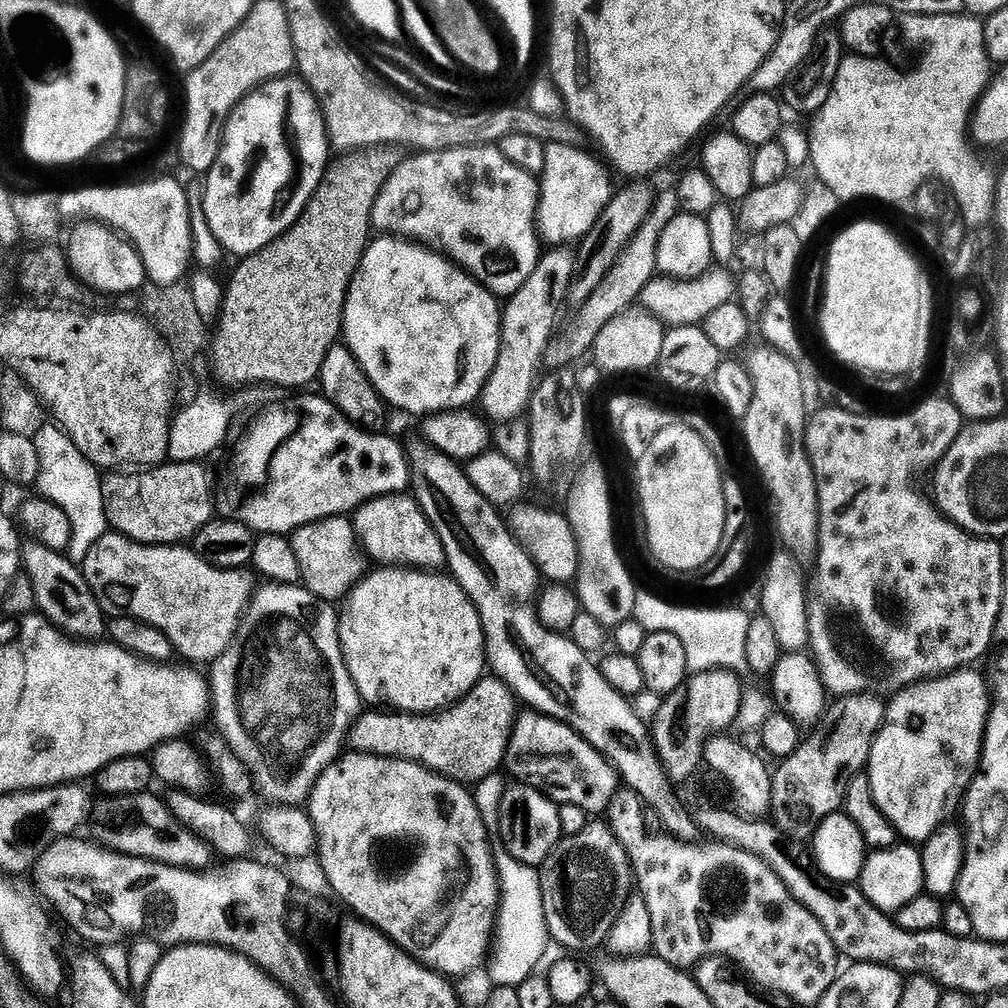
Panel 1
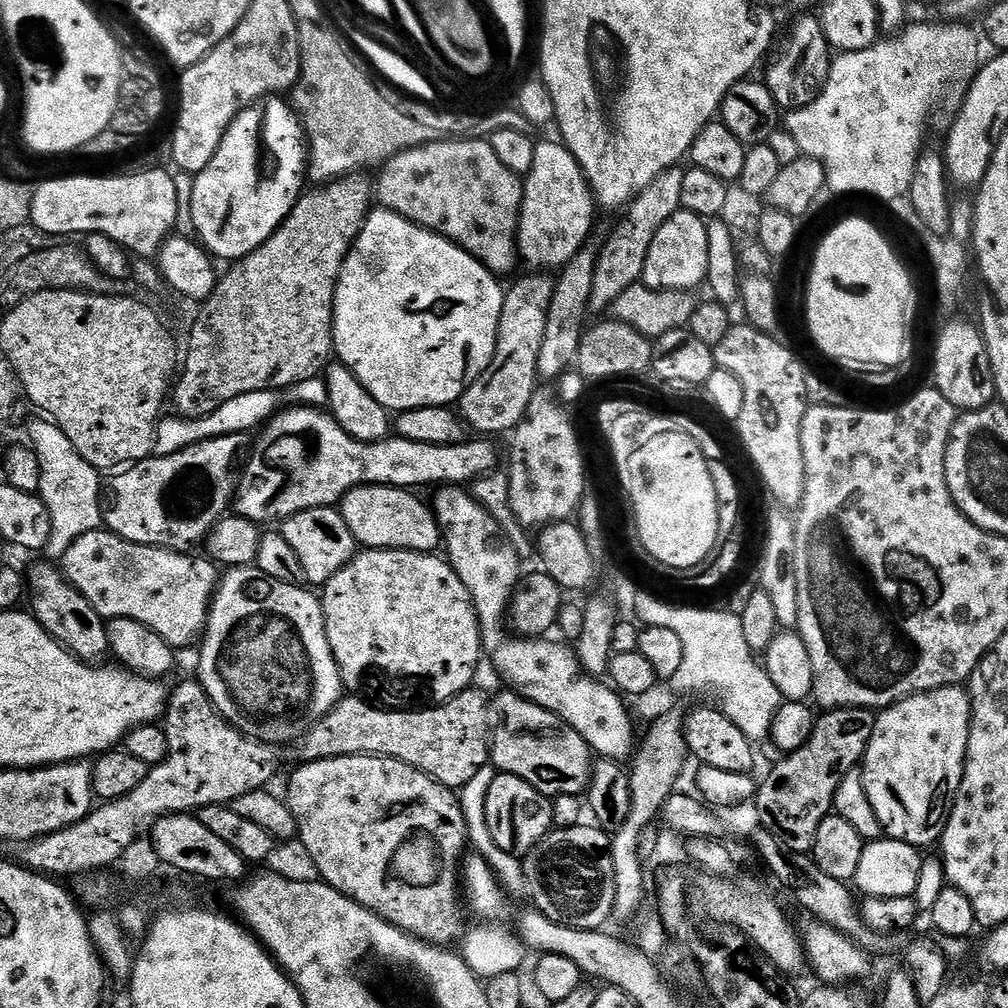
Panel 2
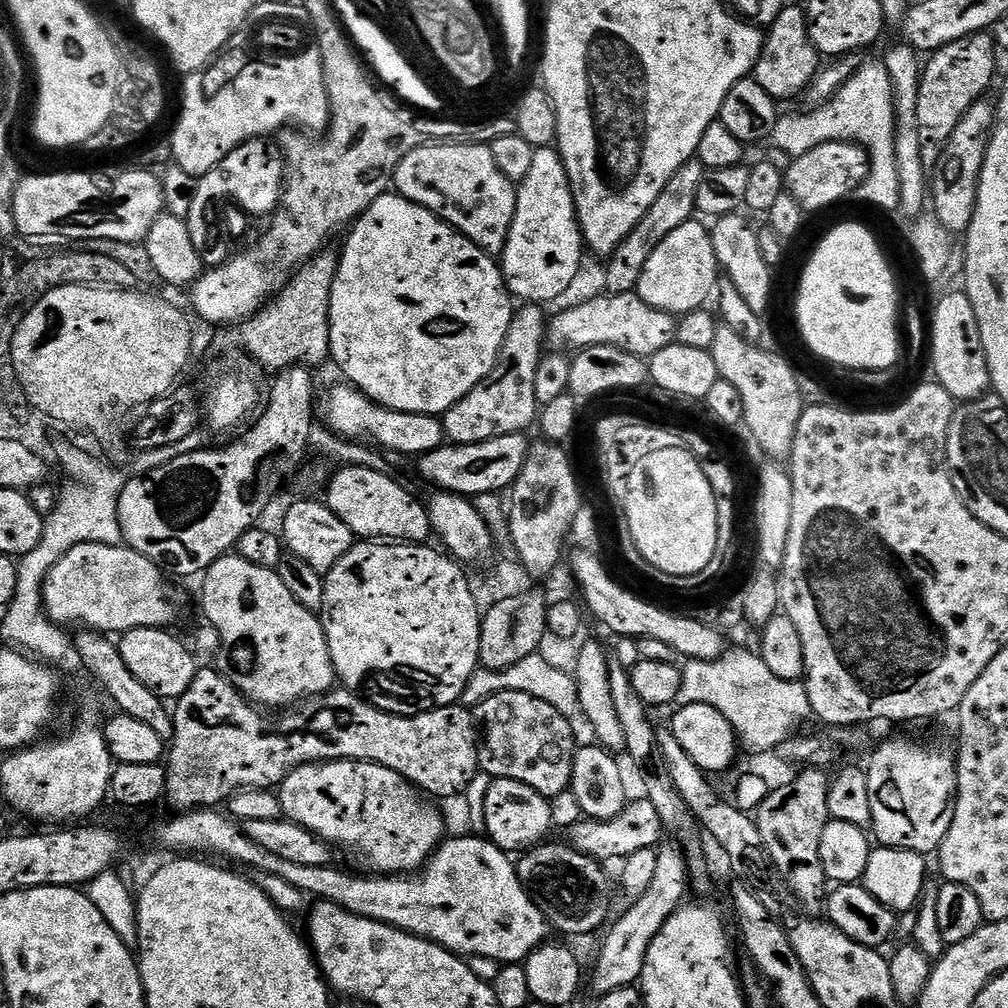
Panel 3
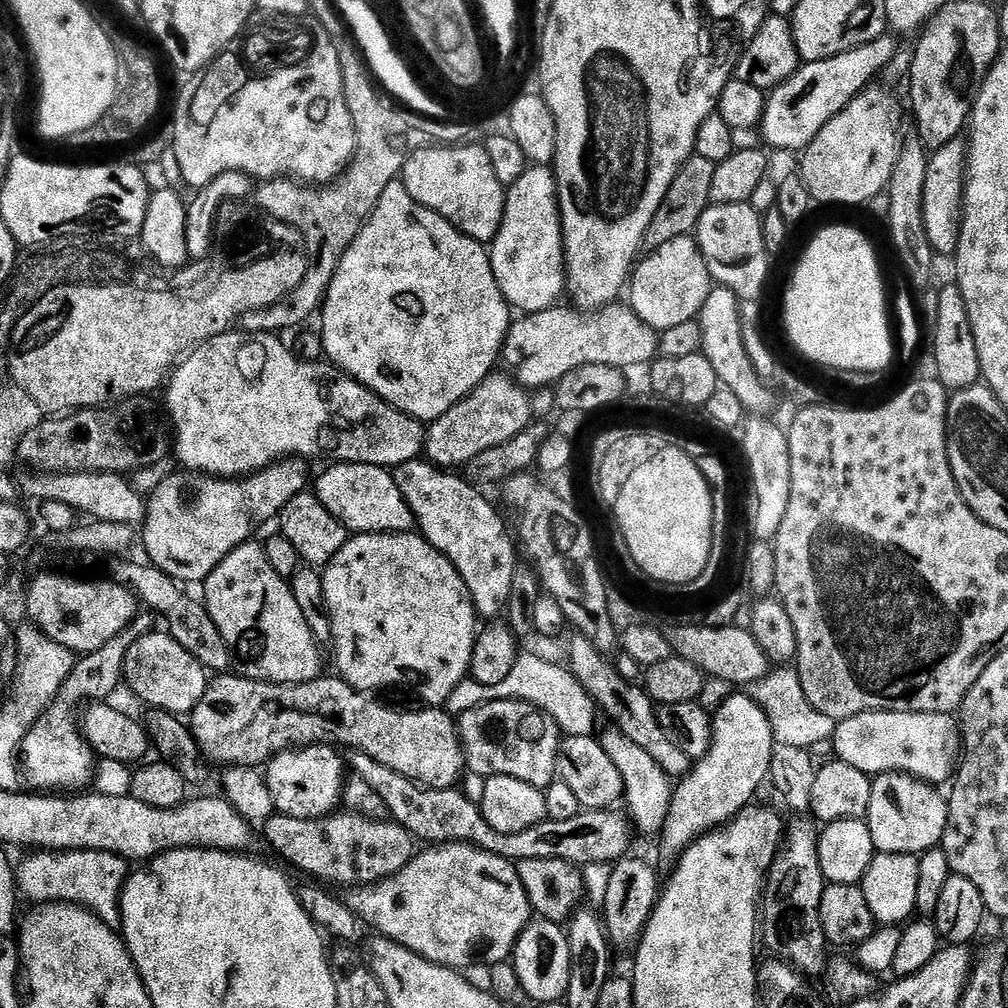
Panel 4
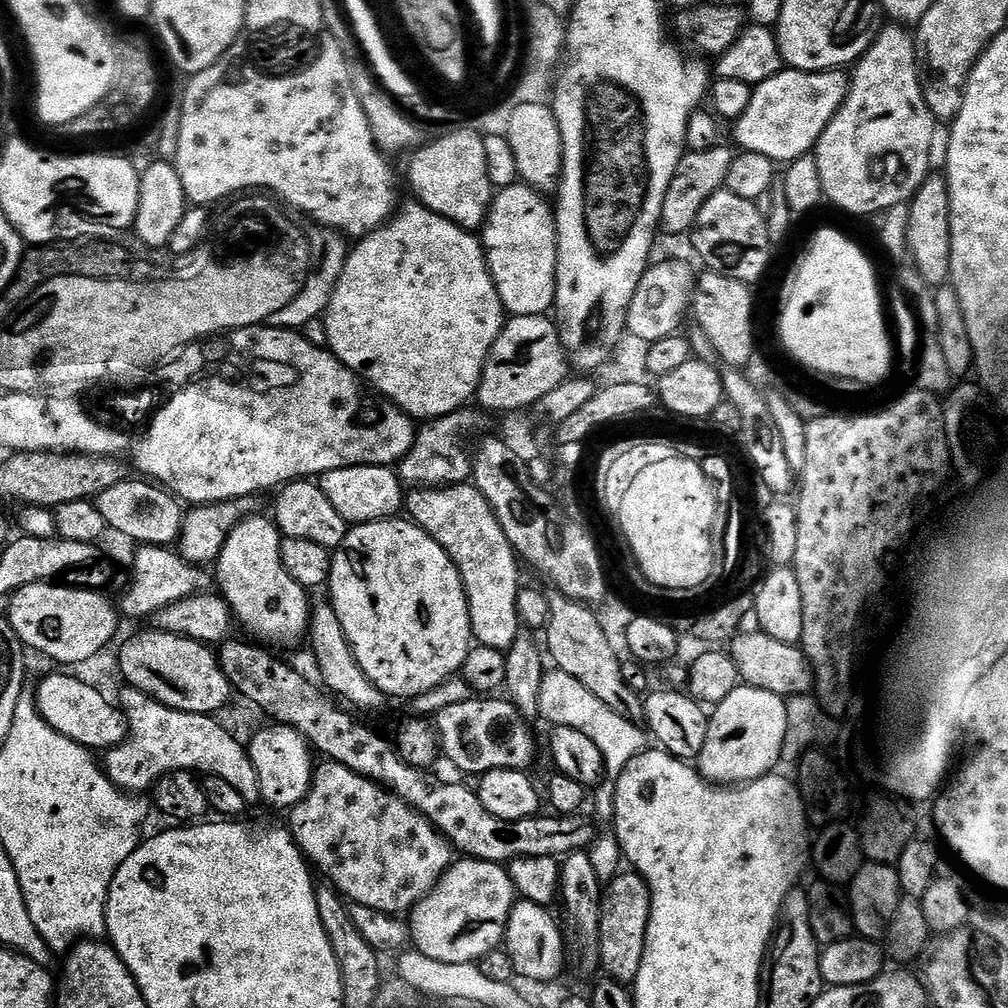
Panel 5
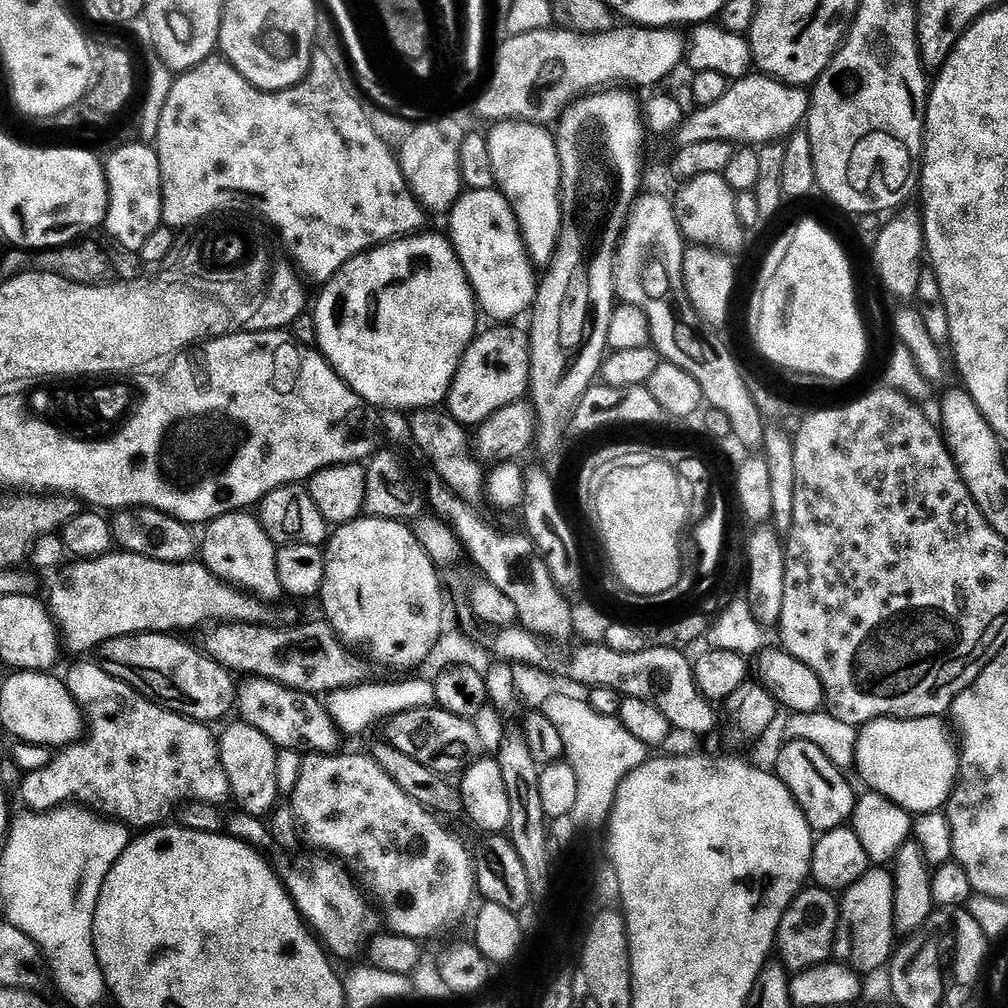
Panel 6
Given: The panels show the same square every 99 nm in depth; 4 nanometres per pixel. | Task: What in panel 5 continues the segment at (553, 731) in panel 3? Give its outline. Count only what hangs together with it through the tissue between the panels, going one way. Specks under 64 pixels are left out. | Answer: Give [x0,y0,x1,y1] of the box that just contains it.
[434,698,532,774]

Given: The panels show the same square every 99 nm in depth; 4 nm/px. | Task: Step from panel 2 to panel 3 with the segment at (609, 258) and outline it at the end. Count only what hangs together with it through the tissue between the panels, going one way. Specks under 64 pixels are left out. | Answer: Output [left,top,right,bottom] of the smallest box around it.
[608,158,706,293]

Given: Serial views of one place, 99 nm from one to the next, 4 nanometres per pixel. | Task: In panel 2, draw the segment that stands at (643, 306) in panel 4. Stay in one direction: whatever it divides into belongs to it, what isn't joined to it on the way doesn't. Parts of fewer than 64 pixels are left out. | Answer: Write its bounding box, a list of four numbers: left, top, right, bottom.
[642,208,709,292]

